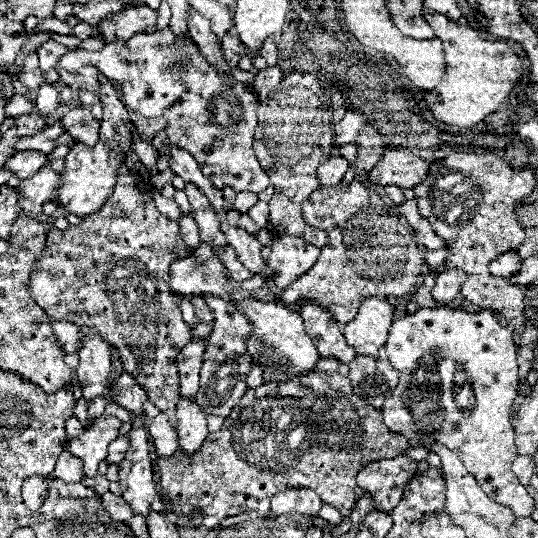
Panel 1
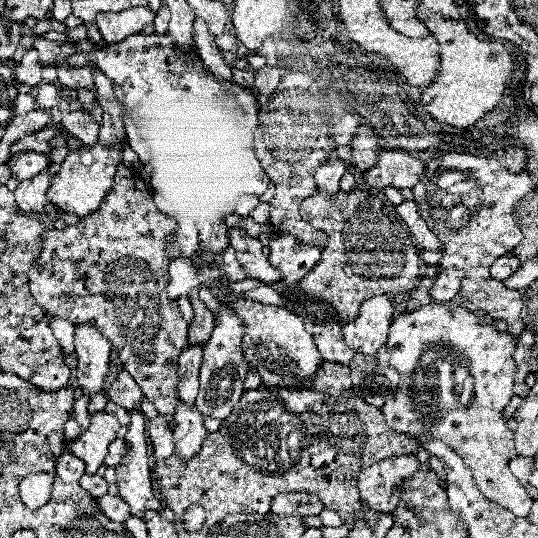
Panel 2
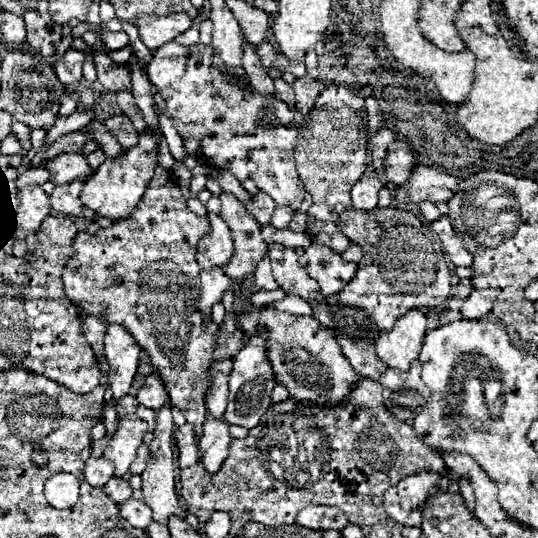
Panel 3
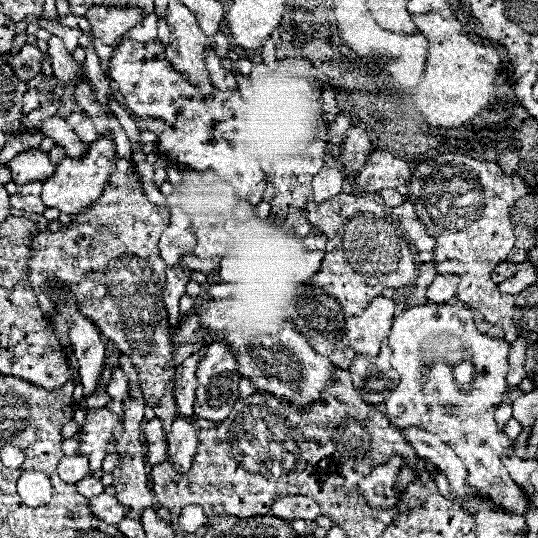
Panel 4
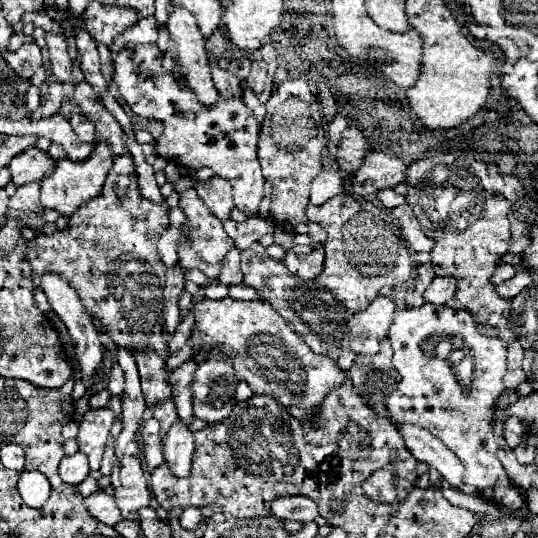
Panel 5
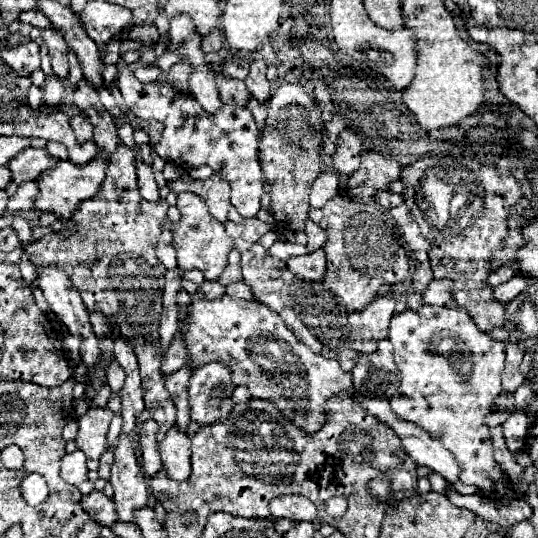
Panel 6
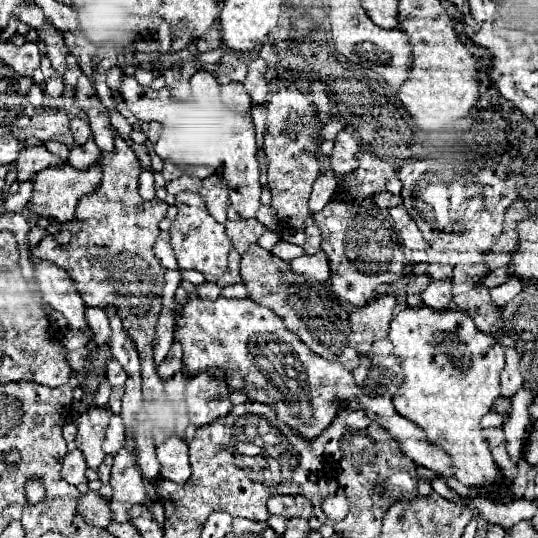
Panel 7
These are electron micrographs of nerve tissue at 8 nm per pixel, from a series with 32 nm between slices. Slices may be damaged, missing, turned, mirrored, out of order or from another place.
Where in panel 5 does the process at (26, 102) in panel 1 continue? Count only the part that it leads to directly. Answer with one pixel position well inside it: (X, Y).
(33, 98)

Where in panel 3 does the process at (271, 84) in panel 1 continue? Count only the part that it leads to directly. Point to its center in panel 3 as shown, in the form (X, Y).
(307, 91)

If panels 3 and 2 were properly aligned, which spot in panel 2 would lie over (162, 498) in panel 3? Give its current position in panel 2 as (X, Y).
(136, 492)

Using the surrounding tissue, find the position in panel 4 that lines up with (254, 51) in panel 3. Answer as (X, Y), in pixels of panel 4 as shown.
(211, 42)

